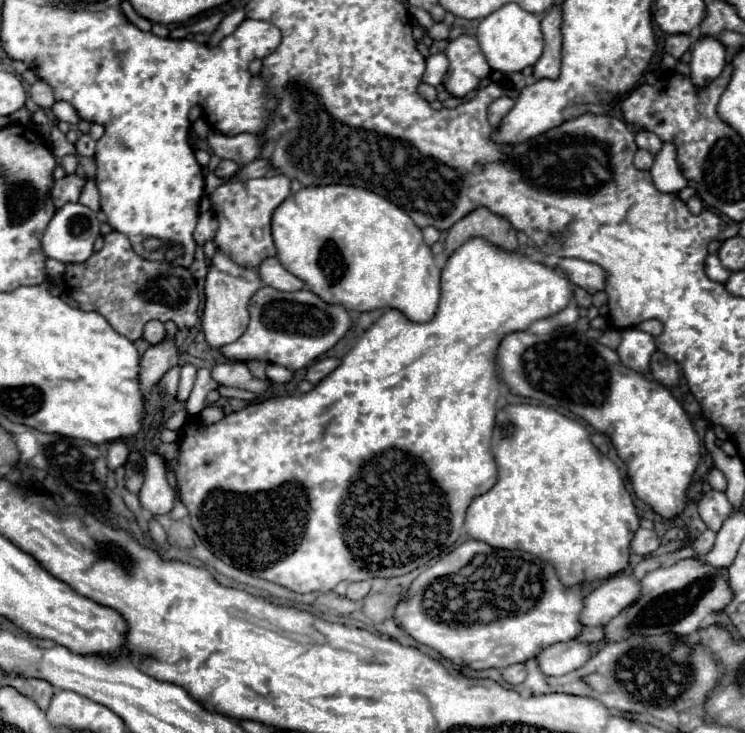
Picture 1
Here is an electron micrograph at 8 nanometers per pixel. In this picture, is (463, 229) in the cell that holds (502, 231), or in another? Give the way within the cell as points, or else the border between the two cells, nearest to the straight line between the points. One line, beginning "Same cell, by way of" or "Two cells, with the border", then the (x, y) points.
Same cell, by way of (482, 232)

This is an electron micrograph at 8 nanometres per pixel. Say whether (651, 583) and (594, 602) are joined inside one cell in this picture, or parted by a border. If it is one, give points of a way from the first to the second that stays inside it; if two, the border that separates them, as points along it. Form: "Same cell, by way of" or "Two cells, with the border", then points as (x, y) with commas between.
Two cells, with the border (603, 627), (612, 618), (618, 616), (620, 612), (623, 612), (624, 608), (631, 606), (636, 601), (641, 588), (640, 581)

